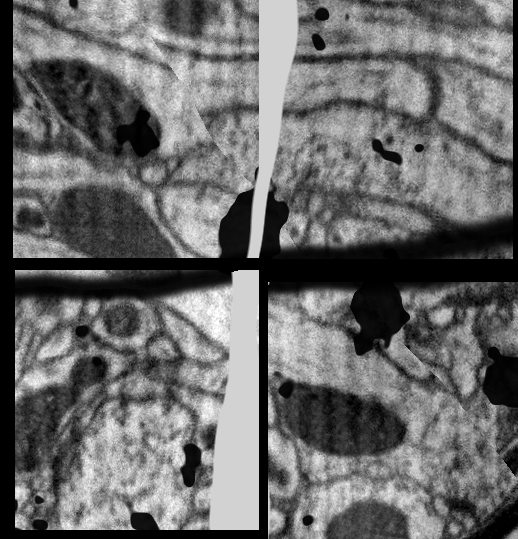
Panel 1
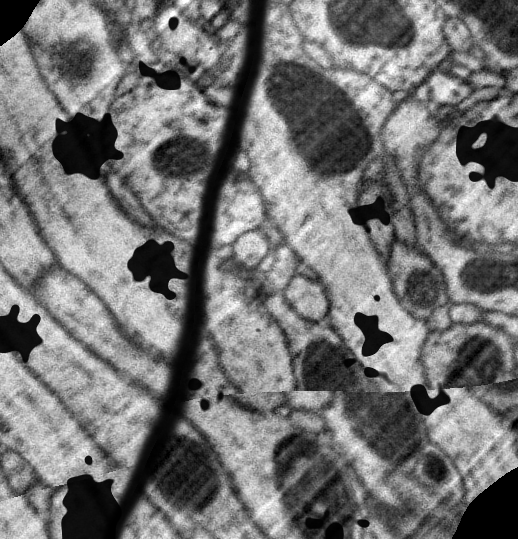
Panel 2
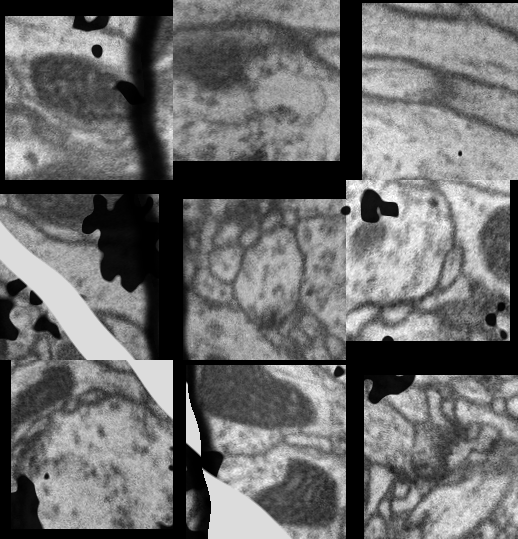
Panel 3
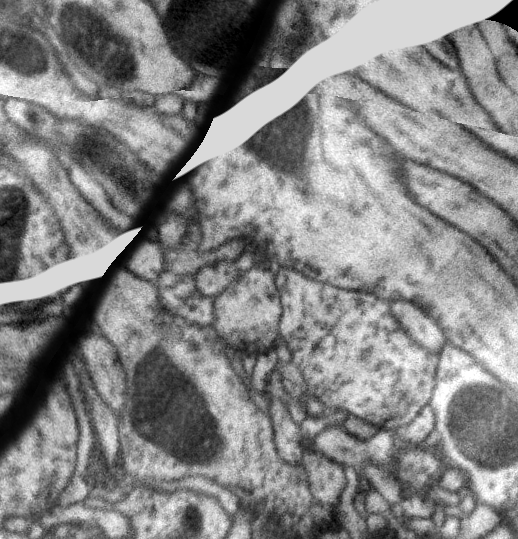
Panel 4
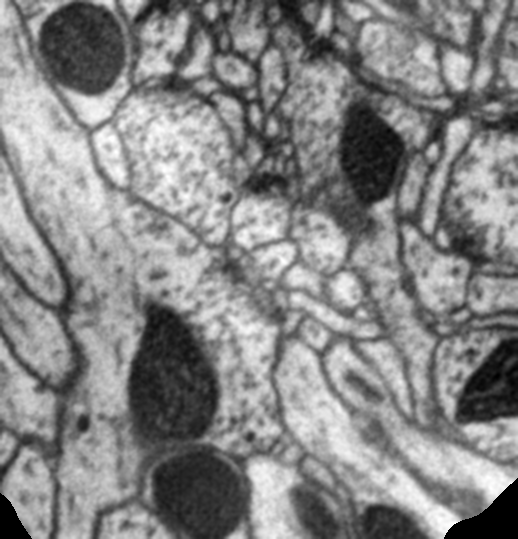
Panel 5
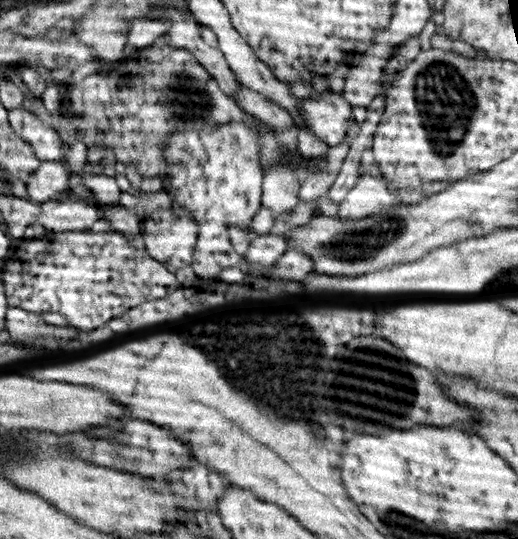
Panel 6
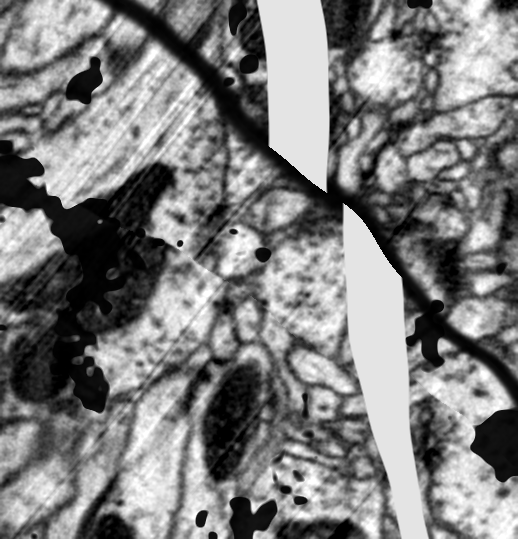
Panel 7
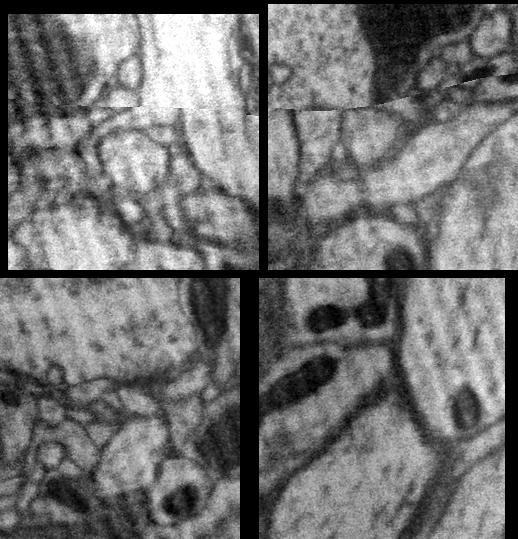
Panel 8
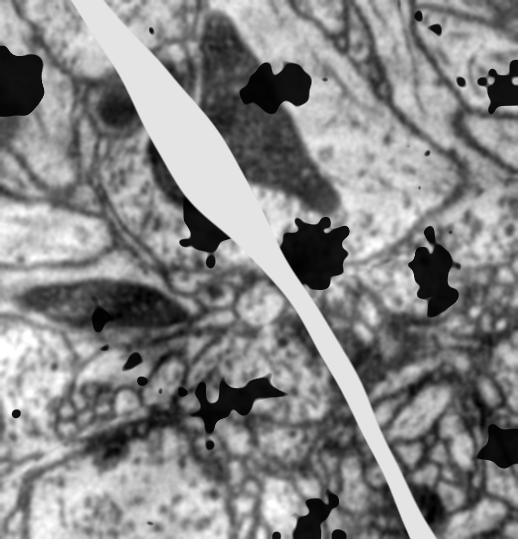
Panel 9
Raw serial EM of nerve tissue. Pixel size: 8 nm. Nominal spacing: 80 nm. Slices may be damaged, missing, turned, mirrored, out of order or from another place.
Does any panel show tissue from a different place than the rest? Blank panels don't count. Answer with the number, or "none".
8

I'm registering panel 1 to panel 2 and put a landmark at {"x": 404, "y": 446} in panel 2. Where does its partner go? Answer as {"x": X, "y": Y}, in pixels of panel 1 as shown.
{"x": 71, "y": 216}

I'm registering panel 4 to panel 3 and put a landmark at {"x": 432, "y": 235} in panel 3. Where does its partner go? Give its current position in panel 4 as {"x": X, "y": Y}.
{"x": 415, "y": 386}

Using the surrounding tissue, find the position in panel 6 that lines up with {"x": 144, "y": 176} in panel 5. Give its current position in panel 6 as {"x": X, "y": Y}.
{"x": 74, "y": 313}

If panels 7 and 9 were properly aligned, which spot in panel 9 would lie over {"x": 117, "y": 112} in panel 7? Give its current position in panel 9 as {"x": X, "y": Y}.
{"x": 384, "y": 137}

